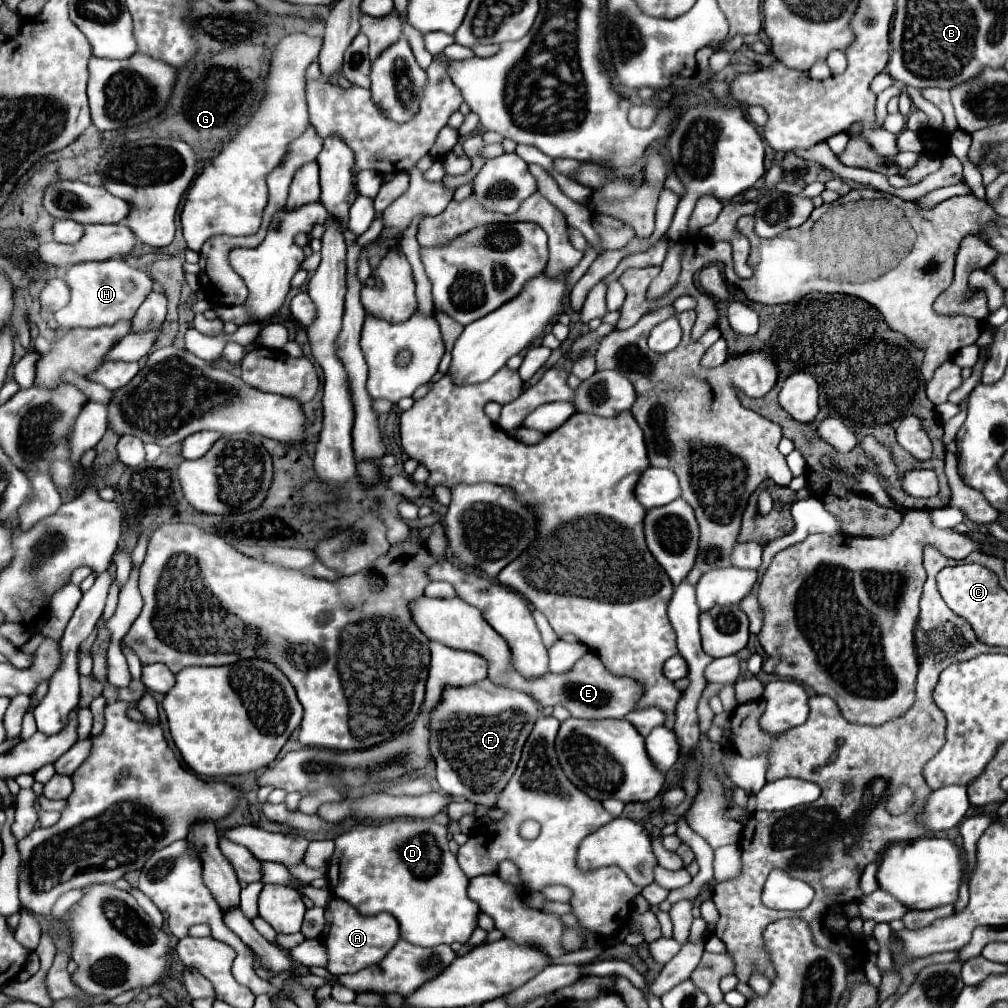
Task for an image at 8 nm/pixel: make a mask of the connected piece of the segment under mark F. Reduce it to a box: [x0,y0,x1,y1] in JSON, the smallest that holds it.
[429,680,539,808]

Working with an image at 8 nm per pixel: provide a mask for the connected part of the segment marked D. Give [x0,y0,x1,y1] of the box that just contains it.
[327,818,479,946]

